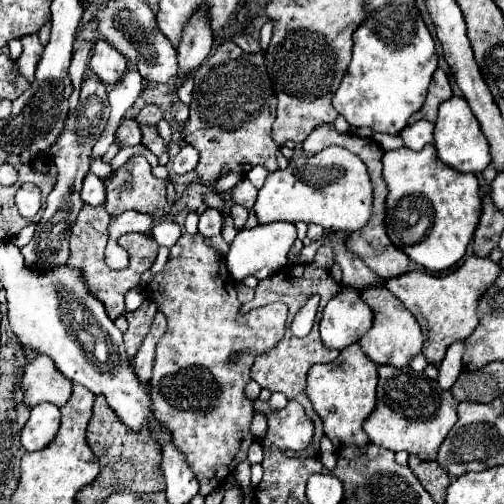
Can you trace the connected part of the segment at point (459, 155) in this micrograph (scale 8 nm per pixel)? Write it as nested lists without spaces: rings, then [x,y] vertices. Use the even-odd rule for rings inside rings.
[[[452,97],[440,105],[438,119],[434,125],[434,147],[438,159],[442,159],[444,165],[454,167],[460,173],[482,173],[490,165],[490,153],[488,153],[488,141],[480,131],[480,123],[470,111],[464,97]]]

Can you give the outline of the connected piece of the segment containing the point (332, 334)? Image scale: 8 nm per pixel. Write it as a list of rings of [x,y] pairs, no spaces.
[[[342,289],[334,299],[328,301],[322,321],[320,335],[326,347],[346,349],[356,343],[372,327],[372,311],[364,305],[354,289]]]

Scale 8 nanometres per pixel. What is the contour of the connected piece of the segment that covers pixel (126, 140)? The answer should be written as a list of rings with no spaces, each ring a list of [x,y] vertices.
[[[126,117],[116,131],[116,141],[120,141],[122,147],[128,147],[128,145],[138,145],[140,139],[142,135],[140,135],[138,123],[132,117]]]

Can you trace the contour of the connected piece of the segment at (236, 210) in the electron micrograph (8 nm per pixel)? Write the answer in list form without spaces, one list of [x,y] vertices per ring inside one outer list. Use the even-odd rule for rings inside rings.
[[[234,205],[232,207],[232,219],[234,219],[234,227],[242,229],[246,219],[248,219],[248,209],[244,209],[242,205]]]

